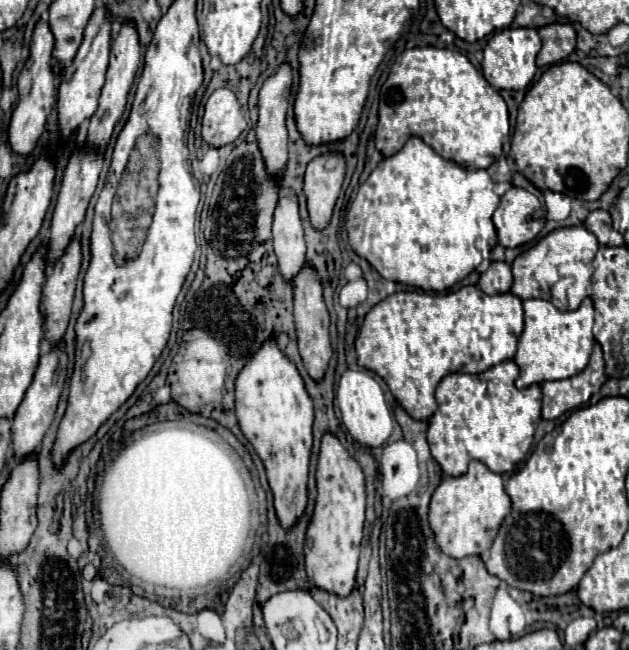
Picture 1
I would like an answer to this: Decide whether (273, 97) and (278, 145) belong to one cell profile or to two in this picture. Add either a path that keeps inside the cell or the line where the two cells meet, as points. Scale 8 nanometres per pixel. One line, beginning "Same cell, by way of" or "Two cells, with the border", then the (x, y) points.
Same cell, by way of (278, 121)

